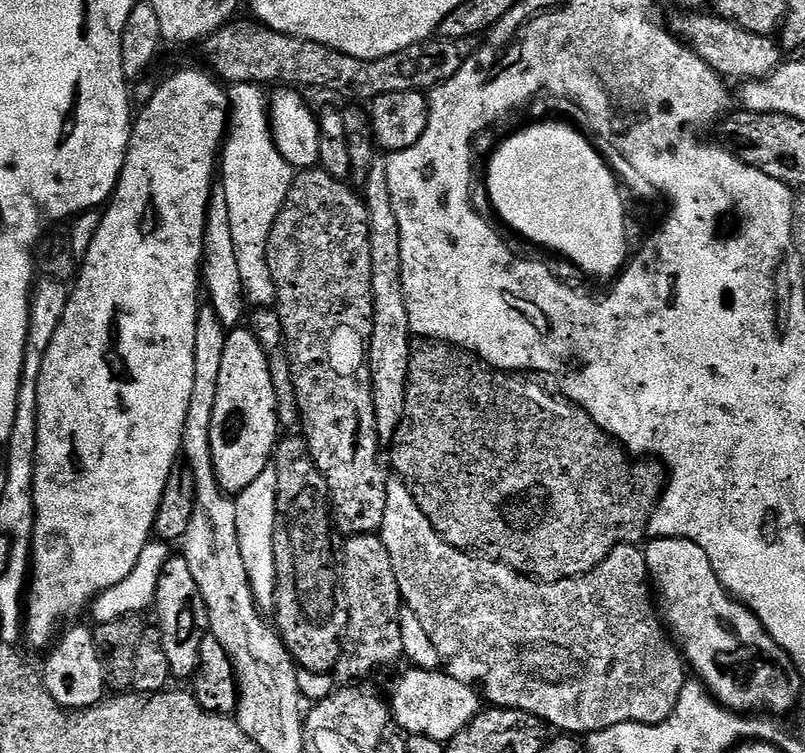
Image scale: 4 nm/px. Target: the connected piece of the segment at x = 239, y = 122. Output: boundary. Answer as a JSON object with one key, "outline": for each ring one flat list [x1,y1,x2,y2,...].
{"outline":[[234,84,227,89,230,109,228,130,218,161,218,176,226,190,230,209,230,230,238,257,242,290,245,301,253,309,272,308,276,303,270,262,266,262,266,242,270,242,270,230,286,202,286,194,294,179,294,169,282,154,278,154,278,146,272,137,270,100,266,94,264,97,264,92,265,89,258,84]]}

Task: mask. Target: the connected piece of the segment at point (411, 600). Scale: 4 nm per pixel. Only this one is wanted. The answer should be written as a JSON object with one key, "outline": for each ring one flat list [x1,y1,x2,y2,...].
{"outline":[[399,478,388,481,386,518,382,518,378,535,385,543,387,553,390,554,403,603,410,610,414,610,414,614,418,614,418,622,422,622,426,634,430,634,430,642,434,642,434,650,438,650,441,665,448,675,453,676,458,682,479,686,482,689,483,699,489,705,497,708,517,708,523,712,529,712,547,725,552,727,553,724,556,730,564,734,591,734,619,724,661,724,663,720,670,718,670,714,678,706,678,698,686,683,686,677,684,677,686,661,671,635,666,631,661,613,654,603,654,592,650,587,646,558,637,545,619,544,598,567,581,576,555,582,537,580,525,573,517,572,515,568,506,566,501,560,489,560,486,556,463,552,450,546,450,542,446,542,440,537,438,530,434,530,430,518,422,514,418,502,414,502,410,490]]}

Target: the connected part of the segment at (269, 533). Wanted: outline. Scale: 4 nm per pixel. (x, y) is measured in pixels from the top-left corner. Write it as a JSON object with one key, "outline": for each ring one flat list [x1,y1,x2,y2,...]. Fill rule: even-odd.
{"outline":[[268,467,246,486,236,497,238,510,238,546,242,549,242,562,250,578,250,590,256,605,262,610,276,606,276,563,274,562,274,530,276,529,276,503,278,502,278,474]]}

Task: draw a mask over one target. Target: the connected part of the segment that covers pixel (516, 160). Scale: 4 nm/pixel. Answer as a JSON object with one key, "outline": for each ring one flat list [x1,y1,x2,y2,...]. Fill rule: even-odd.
{"outline":[[532,124,521,132,516,132,496,153,491,153,492,160,492,200,496,200,496,208,500,208,500,216,516,228,516,232,524,232,524,236,532,236,532,240,540,240,540,244,552,244,552,248,560,248,560,252,568,252,576,264,584,264,588,272,612,272,616,264,620,264,620,256,624,256,624,220,620,220,620,196,616,196,616,184,612,184,613,176,604,172,604,164,600,164,601,149,596,149,583,131,571,128,568,124]]}

